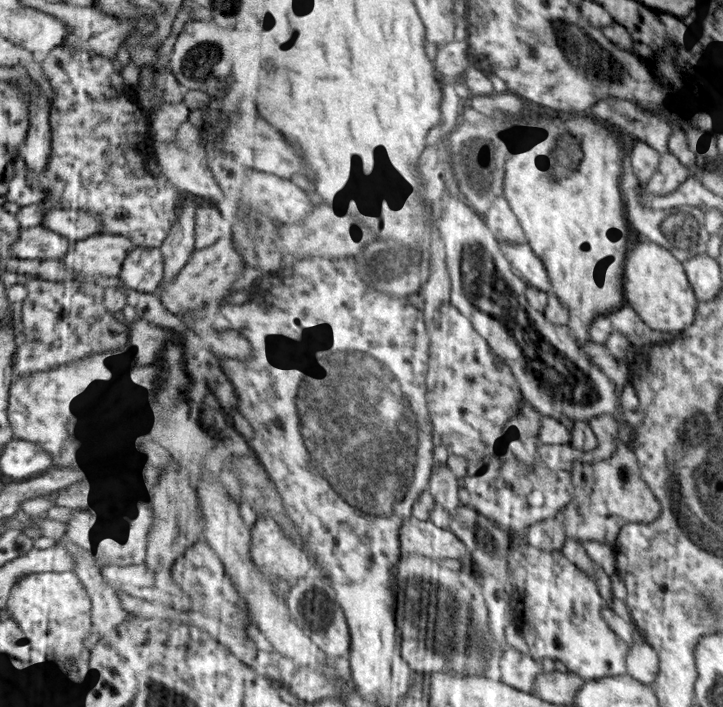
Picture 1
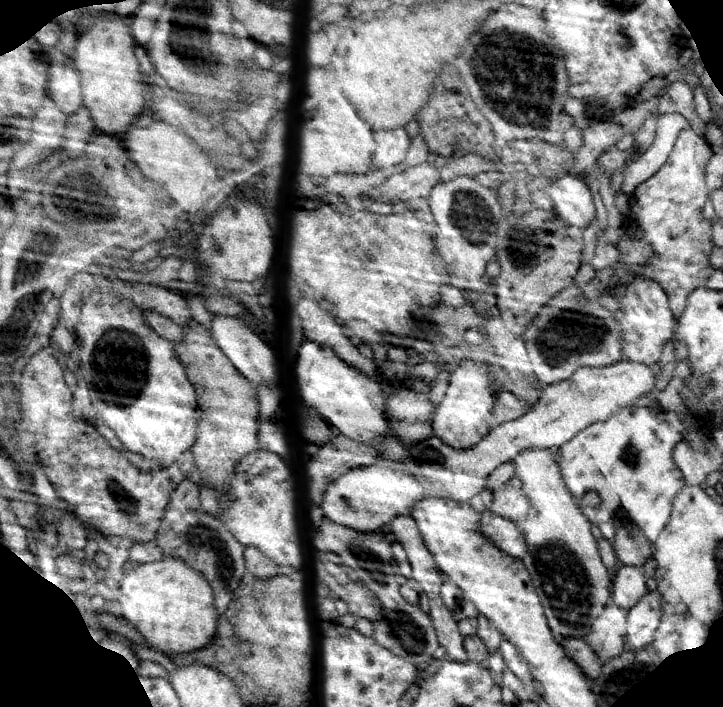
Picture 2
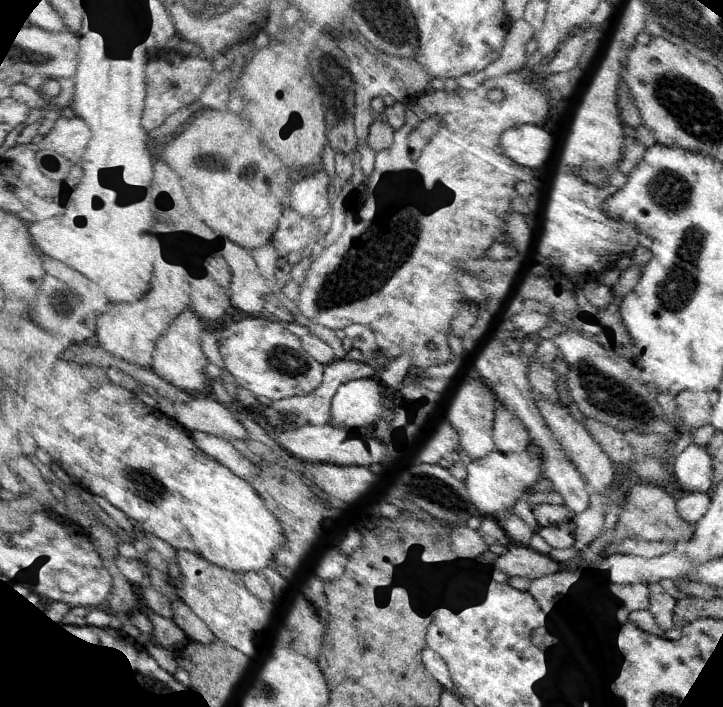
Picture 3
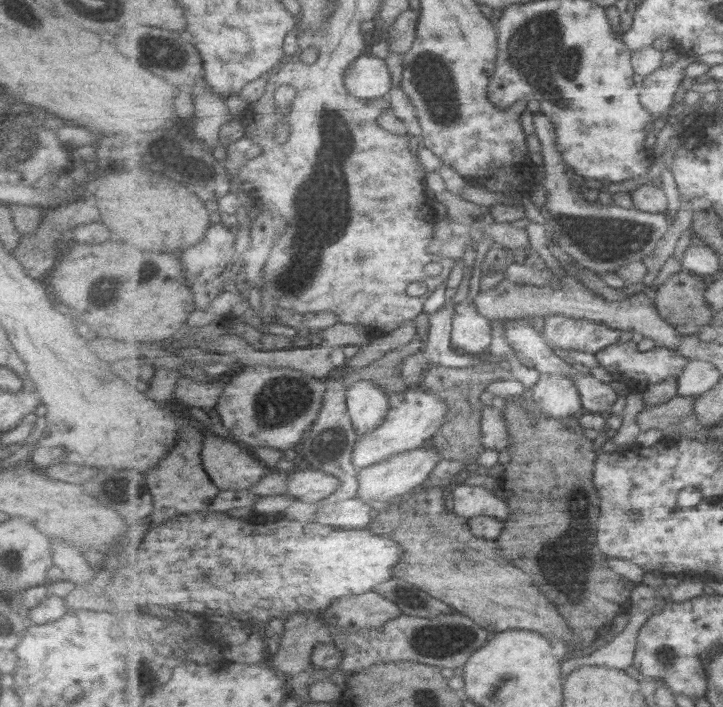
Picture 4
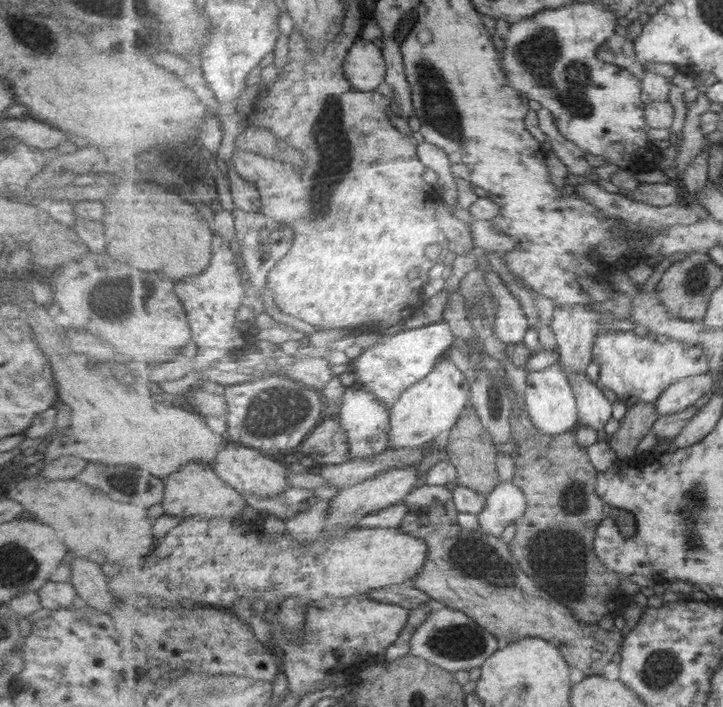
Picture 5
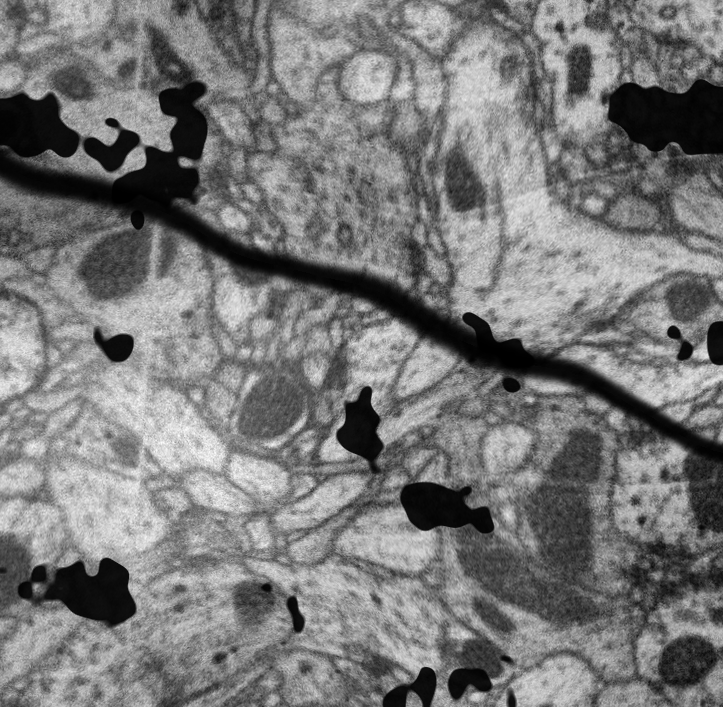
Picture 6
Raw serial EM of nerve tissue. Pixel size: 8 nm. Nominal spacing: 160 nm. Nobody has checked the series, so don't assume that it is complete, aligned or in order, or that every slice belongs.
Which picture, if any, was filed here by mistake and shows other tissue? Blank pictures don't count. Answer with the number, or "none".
1

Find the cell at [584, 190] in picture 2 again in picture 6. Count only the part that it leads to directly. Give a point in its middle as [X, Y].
[368, 76]

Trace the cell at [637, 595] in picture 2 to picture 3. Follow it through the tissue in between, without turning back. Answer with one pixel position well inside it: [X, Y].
[694, 467]

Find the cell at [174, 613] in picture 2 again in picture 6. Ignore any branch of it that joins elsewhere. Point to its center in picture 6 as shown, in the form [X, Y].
[553, 703]

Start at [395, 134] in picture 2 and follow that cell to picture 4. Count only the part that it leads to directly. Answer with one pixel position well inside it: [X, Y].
[204, 264]

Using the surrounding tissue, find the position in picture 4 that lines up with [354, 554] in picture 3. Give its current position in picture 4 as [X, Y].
[503, 515]

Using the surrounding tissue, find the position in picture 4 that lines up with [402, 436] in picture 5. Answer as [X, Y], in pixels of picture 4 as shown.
[394, 440]

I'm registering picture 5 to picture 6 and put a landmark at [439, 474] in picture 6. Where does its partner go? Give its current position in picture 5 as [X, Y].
[457, 512]

